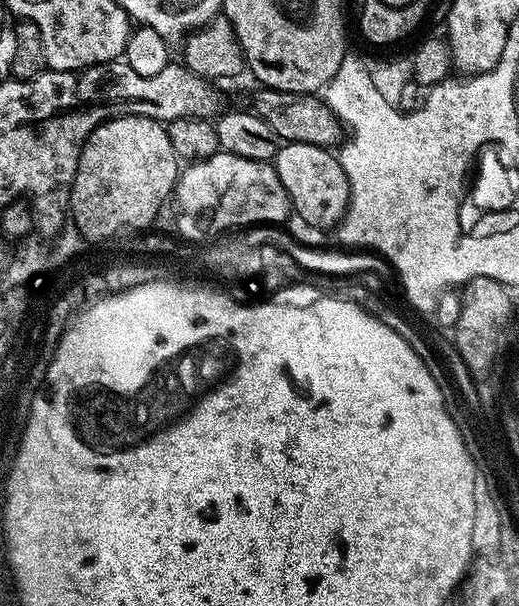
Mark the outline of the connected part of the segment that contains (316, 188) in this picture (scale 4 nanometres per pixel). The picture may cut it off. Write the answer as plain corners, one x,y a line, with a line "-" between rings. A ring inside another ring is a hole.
287,142
279,149
278,157
272,165
278,171
286,193
290,195
290,205
295,215
299,214
310,226
326,230
337,227
346,217
350,207
350,184
341,161
334,158
324,146

